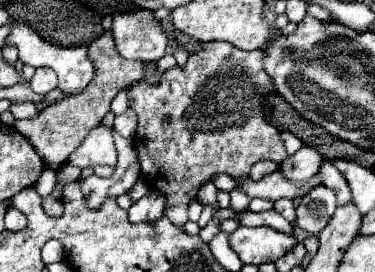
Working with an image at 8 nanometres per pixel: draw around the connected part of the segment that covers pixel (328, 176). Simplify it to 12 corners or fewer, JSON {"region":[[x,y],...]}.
{"region":[[331,162],[319,166],[323,186],[337,194],[337,204],[353,202],[345,178]]}

